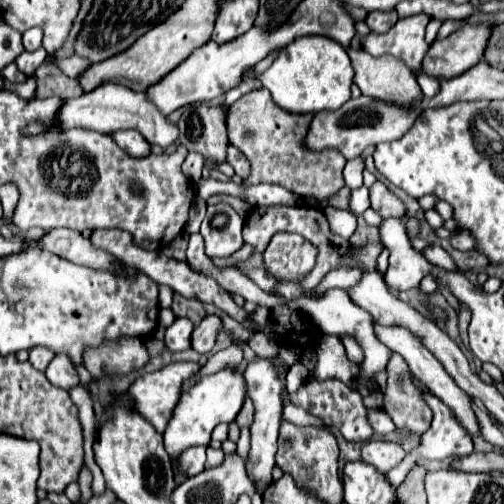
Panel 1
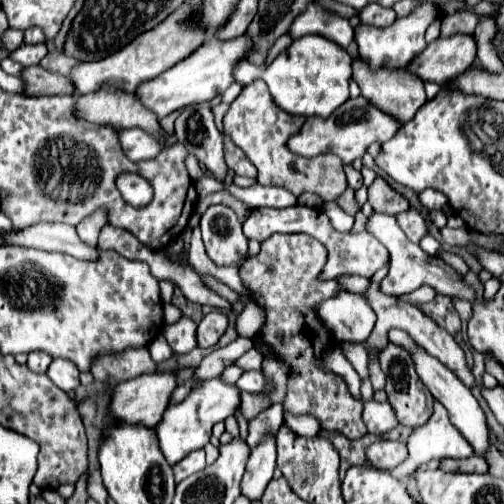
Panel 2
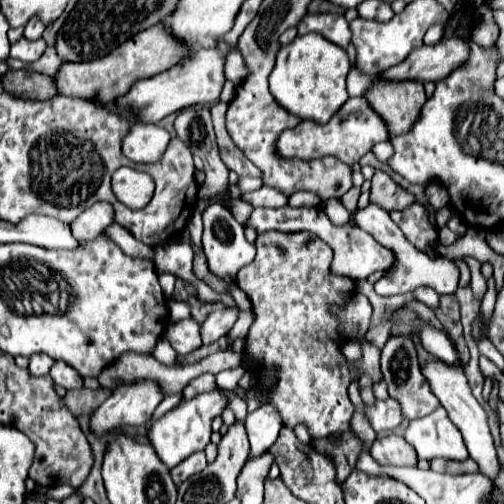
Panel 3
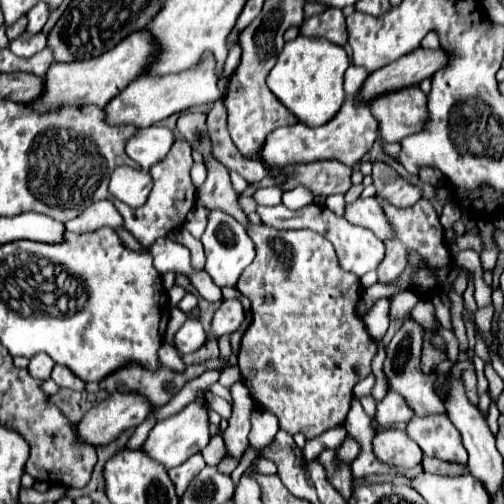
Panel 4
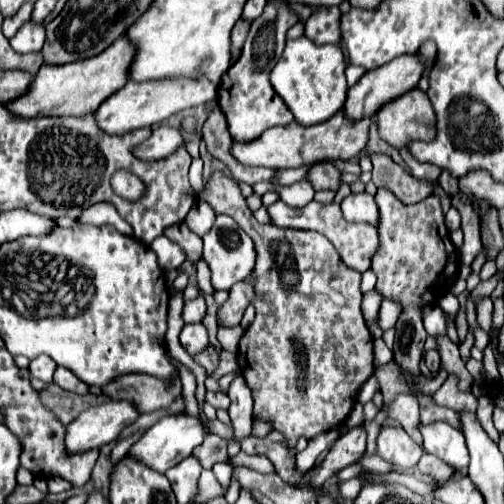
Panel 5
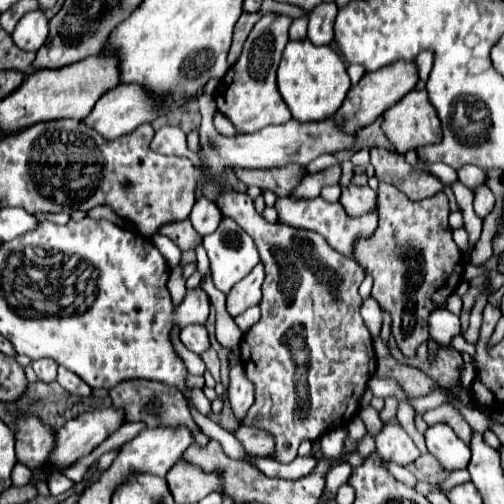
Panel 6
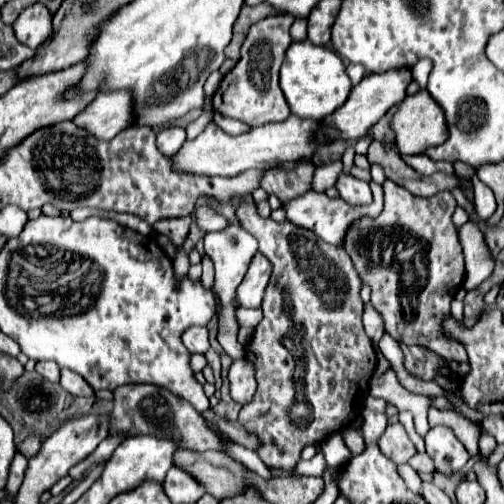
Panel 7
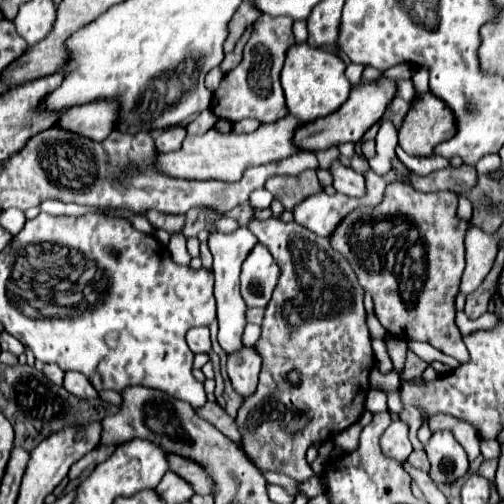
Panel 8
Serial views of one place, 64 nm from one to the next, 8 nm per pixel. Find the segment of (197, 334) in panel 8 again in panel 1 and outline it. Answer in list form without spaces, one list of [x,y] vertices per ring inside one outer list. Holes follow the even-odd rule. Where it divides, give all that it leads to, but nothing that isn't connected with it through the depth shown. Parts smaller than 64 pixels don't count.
[[[176,318],[172,322],[170,328],[166,328],[166,336],[164,336],[164,344],[168,350],[172,352],[180,352],[180,350],[188,350],[190,348],[190,336],[192,336],[192,322],[188,318]]]

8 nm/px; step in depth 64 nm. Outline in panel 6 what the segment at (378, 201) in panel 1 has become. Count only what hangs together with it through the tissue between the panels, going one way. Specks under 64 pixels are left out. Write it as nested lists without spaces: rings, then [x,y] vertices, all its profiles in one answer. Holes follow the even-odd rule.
[[[372,148],[370,158],[372,158],[372,166],[376,170],[376,178],[378,180],[390,178],[390,182],[400,192],[404,192],[410,200],[430,198],[444,188],[436,176],[417,171],[402,154],[388,152],[384,148]]]

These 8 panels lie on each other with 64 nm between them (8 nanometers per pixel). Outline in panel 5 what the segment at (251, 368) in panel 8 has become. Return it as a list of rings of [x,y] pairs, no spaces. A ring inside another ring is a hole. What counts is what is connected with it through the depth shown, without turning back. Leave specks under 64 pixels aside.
[[[238,376],[230,384],[228,396],[232,400],[230,410],[228,410],[230,420],[232,420],[232,432],[234,432],[232,436],[236,442],[242,442],[242,438],[248,436],[252,428],[252,394],[242,376]]]

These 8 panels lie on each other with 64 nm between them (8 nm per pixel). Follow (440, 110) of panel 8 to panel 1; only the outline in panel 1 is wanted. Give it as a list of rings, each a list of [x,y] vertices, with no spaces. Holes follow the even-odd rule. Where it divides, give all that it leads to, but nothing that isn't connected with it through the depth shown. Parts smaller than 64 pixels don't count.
[[[346,48],[352,66],[354,66],[354,84],[362,90],[364,96],[372,96],[384,102],[394,102],[394,104],[404,104],[404,106],[414,106],[422,100],[422,90],[416,82],[416,76],[412,74],[412,70],[402,62],[396,60],[392,56],[370,56],[366,50],[362,48]]]

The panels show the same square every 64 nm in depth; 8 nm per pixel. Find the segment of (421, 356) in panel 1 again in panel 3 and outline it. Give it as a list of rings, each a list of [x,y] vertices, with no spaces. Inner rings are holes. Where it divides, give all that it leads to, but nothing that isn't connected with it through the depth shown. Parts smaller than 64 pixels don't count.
[[[426,362],[422,366],[422,374],[428,380],[434,396],[440,400],[440,404],[446,408],[448,418],[452,420],[452,424],[462,432],[462,438],[468,446],[468,452],[472,456],[472,460],[478,462],[480,472],[488,478],[496,478],[500,464],[498,464],[498,456],[496,456],[496,448],[494,448],[494,440],[490,436],[488,430],[488,422],[486,422],[486,410],[478,404],[478,400],[472,396],[468,380],[464,376],[464,370],[460,366],[448,366],[444,362]]]

